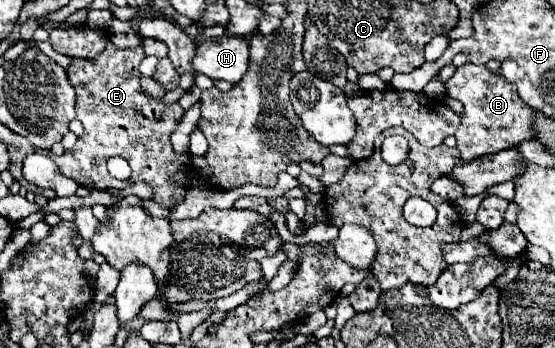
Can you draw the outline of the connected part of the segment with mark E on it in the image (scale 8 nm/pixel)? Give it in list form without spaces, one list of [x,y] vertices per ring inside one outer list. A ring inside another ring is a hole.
[[[109,42],[105,54],[97,58],[97,62],[73,60],[67,70],[69,82],[75,88],[77,104],[77,120],[83,124],[85,134],[77,140],[71,150],[65,150],[63,156],[55,156],[45,150],[45,154],[57,164],[63,176],[73,178],[77,184],[89,190],[111,190],[125,188],[137,180],[147,182],[153,188],[153,200],[165,204],[173,210],[173,206],[185,200],[185,194],[175,196],[175,174],[183,172],[187,180],[187,172],[191,170],[191,156],[175,154],[171,146],[171,134],[177,124],[185,116],[185,110],[175,104],[163,104],[157,100],[149,100],[139,86],[139,64],[145,58],[141,48],[137,50],[121,50]],[[111,156],[123,156],[131,166],[131,176],[127,182],[115,180],[107,172],[107,160]]]

